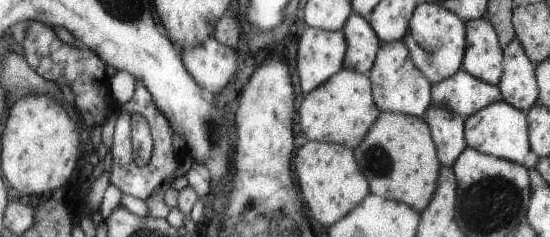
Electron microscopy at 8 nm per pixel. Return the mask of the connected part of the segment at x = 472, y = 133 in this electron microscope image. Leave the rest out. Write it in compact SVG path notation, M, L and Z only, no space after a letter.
M504 100L483 107L480 111L466 117L467 147L479 150L480 153L490 154L519 164L526 164L524 157L530 153L528 143L528 121L524 110L510 105Z

